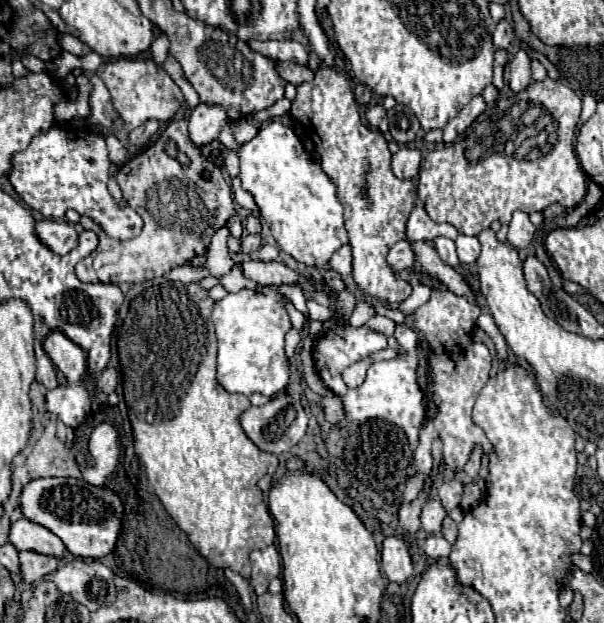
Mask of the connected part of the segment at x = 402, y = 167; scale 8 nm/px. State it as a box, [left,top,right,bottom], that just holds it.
[391,147,421,179]

